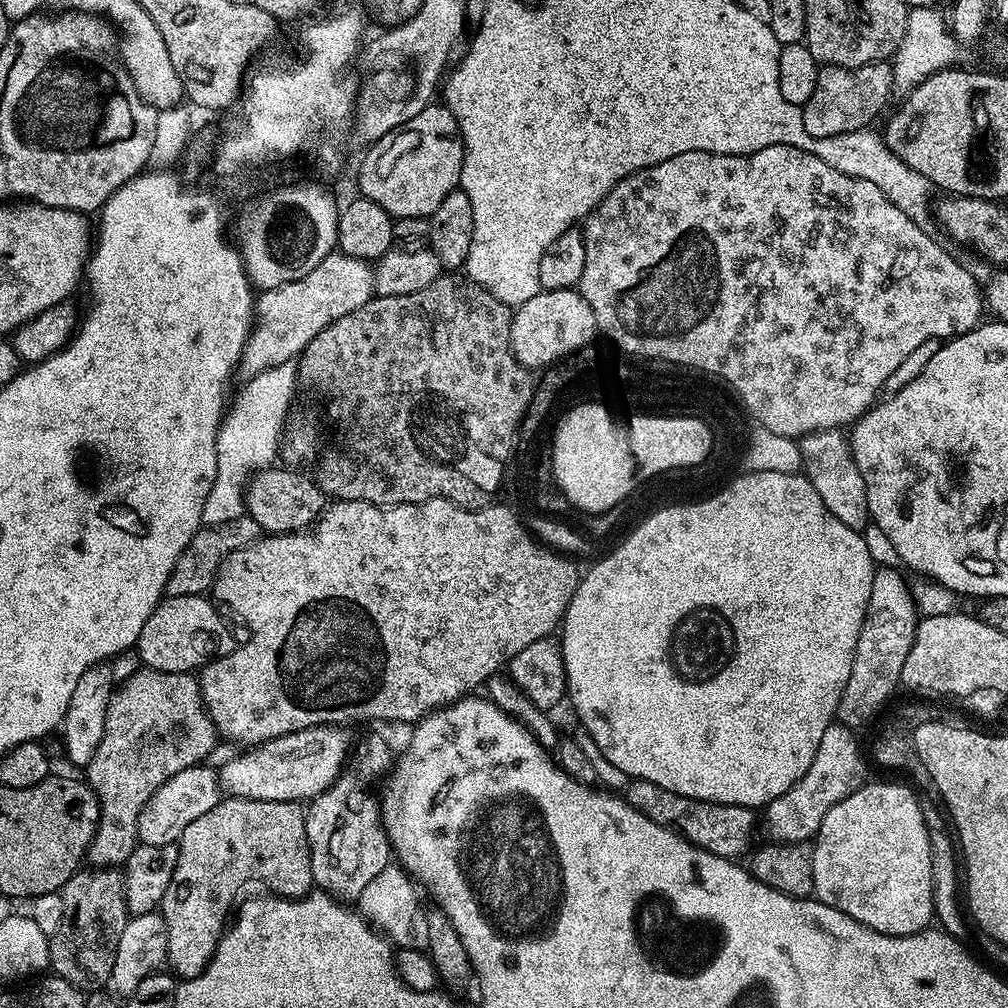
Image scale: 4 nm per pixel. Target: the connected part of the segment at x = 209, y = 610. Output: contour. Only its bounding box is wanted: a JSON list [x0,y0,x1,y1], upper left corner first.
[134,595,234,673]

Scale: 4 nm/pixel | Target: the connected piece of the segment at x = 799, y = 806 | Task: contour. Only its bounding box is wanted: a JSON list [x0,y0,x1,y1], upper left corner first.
[762,722,866,844]

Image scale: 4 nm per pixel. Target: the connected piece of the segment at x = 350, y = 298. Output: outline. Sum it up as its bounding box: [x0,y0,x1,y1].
[238,250,374,378]

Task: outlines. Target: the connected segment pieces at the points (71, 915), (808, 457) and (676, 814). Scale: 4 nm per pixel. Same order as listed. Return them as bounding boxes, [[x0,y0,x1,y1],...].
[[48,866,130,989],[799,428,869,530],[626,779,758,858]]

